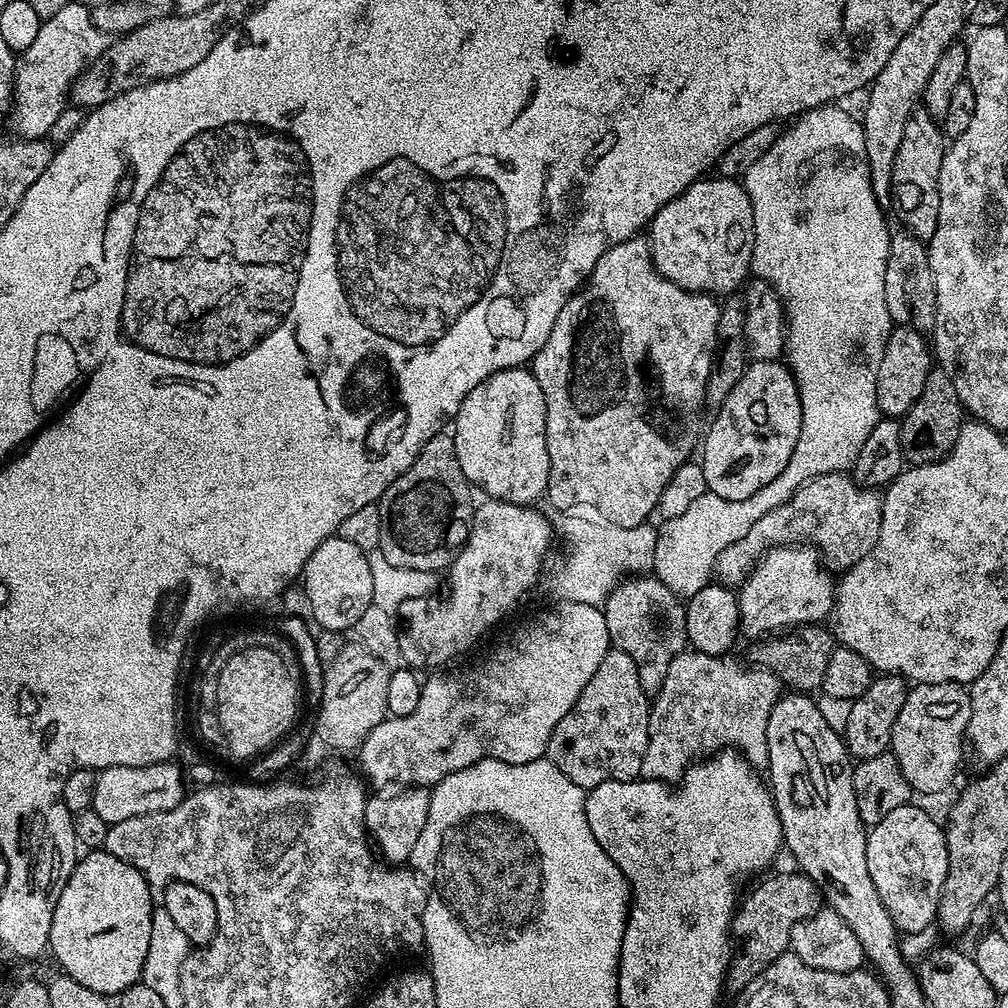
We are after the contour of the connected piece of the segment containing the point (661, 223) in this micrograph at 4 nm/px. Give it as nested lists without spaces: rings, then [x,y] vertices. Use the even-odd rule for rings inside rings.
[[[701,178],[695,180],[688,189],[682,194],[678,194],[678,198],[674,198],[670,202],[666,202],[666,206],[662,206],[662,210],[658,210],[658,214],[652,219],[652,223],[646,232],[648,249],[652,255],[652,264],[658,270],[658,274],[662,274],[670,282],[674,282],[678,286],[682,286],[691,292],[707,292],[709,294],[732,294],[737,291],[749,279],[750,269],[752,266],[752,251],[754,250],[754,210],[750,206],[750,198],[748,191],[744,189],[743,183],[736,178],[715,178],[716,180],[708,180],[712,178]]]

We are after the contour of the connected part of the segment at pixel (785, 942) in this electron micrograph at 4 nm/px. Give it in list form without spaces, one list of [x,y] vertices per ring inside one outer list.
[[[791,870],[792,872],[776,872],[773,876],[765,875],[760,885],[749,894],[743,897],[739,903],[737,912],[732,920],[732,935],[737,941],[744,940],[744,945],[739,945],[738,951],[733,955],[731,964],[728,965],[728,975],[726,977],[727,991],[732,994],[739,994],[744,991],[748,985],[758,974],[762,974],[762,970],[766,970],[766,966],[770,966],[770,962],[774,962],[779,956],[785,955],[789,951],[792,943],[792,931],[798,922],[802,922],[806,918],[810,918],[815,912],[819,912],[822,907],[822,893],[820,888],[815,884],[809,876],[804,875],[799,870]]]

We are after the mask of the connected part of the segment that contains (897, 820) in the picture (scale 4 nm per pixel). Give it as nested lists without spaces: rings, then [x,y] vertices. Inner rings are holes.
[[[916,802],[890,810],[882,822],[867,829],[866,866],[874,878],[874,890],[882,898],[882,906],[890,910],[890,918],[901,933],[924,932],[936,924],[942,884],[946,882],[948,851],[941,821],[936,821]]]

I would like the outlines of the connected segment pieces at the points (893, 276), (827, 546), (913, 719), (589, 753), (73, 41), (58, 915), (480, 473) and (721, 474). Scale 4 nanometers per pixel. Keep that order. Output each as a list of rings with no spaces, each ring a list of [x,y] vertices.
[[[907,230],[892,232],[890,250],[886,258],[886,310],[890,310],[893,325],[913,328],[928,334],[936,326],[936,275],[930,270],[930,258],[925,241],[912,236]]]
[[[843,472],[815,476],[812,480],[805,480],[804,485],[792,495],[782,506],[774,506],[770,514],[762,514],[754,526],[750,526],[747,534],[742,534],[738,542],[726,546],[722,554],[716,556],[715,575],[719,583],[725,586],[739,586],[750,575],[758,561],[763,558],[770,548],[783,548],[794,544],[806,544],[820,553],[824,567],[836,574],[843,574],[853,568],[870,550],[874,550],[874,542],[878,542],[878,530],[882,530],[882,506],[884,505],[881,493],[874,488],[862,488],[851,475]]]
[[[916,684],[909,687],[906,702],[902,702],[902,710],[898,710],[898,718],[892,727],[890,751],[898,766],[902,766],[902,774],[913,793],[920,795],[921,792],[924,796],[932,796],[935,792],[944,792],[951,786],[964,752],[966,756],[966,737],[971,713],[967,687],[959,684]]]
[[[612,648],[602,658],[594,678],[586,682],[586,690],[578,694],[578,702],[554,726],[546,753],[570,782],[589,789],[611,780],[634,780],[640,776],[642,758],[646,758],[648,745],[649,693],[642,690],[638,666],[627,654]]]
[[[70,5],[59,10],[58,14],[41,23],[35,41],[30,48],[19,53],[16,66],[16,78],[14,81],[14,99],[10,109],[11,131],[17,137],[26,140],[39,140],[47,137],[48,131],[64,108],[69,107],[72,83],[83,74],[84,69],[89,68],[96,59],[108,49],[110,37],[98,26],[94,26],[89,5]]]
[[[92,850],[84,855],[81,855],[72,867],[62,894],[56,896],[48,948],[50,956],[52,952],[53,958],[64,967],[61,968],[63,975],[74,978],[74,982],[82,982],[82,986],[98,994],[114,998],[143,977],[146,949],[150,947],[154,892],[147,878],[132,864],[122,862],[122,858],[114,858],[114,854],[103,850]]]
[[[527,367],[495,372],[486,378],[486,382],[474,386],[474,390],[470,390],[460,404],[454,427],[456,432],[453,431],[451,437],[458,454],[458,466],[462,466],[462,474],[466,474],[469,484],[479,491],[481,488],[485,497],[532,506],[539,496],[541,499],[547,493],[550,454],[546,450],[546,402],[542,386],[538,386],[536,376]]]
[[[752,360],[738,378],[738,386],[730,390],[726,402],[713,416],[708,437],[702,440],[708,491],[727,500],[758,494],[766,482],[774,482],[786,470],[786,462],[798,446],[802,406],[791,368],[780,360]]]

